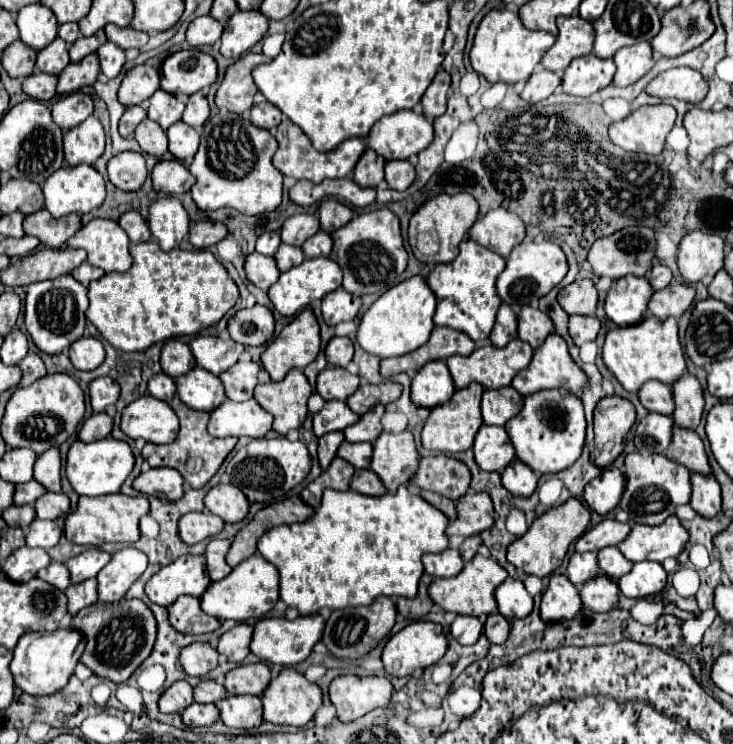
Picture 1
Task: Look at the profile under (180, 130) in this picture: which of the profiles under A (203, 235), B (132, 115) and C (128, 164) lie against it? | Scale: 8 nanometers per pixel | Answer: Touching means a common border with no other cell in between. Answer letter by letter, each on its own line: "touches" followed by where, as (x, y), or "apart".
A: apart
B: apart
C: apart

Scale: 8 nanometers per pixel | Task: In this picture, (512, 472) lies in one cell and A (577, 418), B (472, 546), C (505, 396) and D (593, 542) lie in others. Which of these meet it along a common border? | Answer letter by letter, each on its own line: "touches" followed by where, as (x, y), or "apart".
A: touches (528, 466)
B: apart
C: apart
D: apart

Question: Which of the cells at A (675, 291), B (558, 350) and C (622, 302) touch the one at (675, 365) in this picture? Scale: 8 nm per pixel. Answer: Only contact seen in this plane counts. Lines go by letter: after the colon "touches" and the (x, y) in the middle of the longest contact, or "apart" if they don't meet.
A: touches (660, 318)
B: apart
C: touches (633, 324)

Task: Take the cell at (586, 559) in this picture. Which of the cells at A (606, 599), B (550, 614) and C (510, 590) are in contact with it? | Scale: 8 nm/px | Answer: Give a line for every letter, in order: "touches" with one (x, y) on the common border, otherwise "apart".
A: touches (589, 579)
B: touches (572, 582)
C: apart

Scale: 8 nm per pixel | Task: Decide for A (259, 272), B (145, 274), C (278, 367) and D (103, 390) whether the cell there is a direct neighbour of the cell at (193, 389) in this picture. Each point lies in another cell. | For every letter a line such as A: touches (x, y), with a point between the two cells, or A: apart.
A: apart
B: apart
C: apart
D: apart

